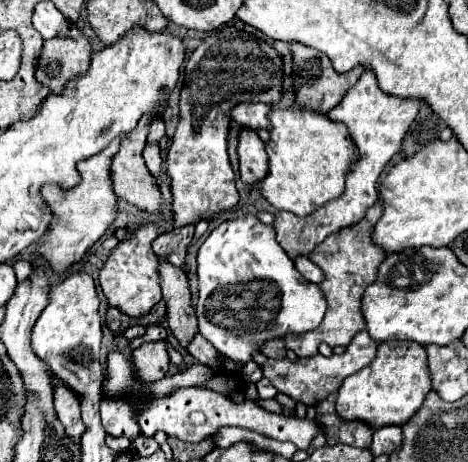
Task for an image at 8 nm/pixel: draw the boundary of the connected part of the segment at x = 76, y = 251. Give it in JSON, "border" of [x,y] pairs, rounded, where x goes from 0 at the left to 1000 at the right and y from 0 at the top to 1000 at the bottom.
{"border":[[[261,294],[244,299],[235,307],[235,316],[226,316],[214,333],[205,333],[188,346],[175,346],[167,355],[171,398],[154,403],[150,411],[132,411],[115,398],[98,398],[85,411],[90,433],[103,442],[103,450],[111,459],[111,481],[103,489],[98,519],[85,528],[77,550],[103,567],[111,589],[120,589],[120,593],[141,589],[158,567],[167,567],[179,554],[179,545],[244,481],[244,472],[248,472],[248,420],[244,420],[239,390],[235,390],[235,355],[239,355],[239,338],[252,329],[256,307],[261,307]]]}

